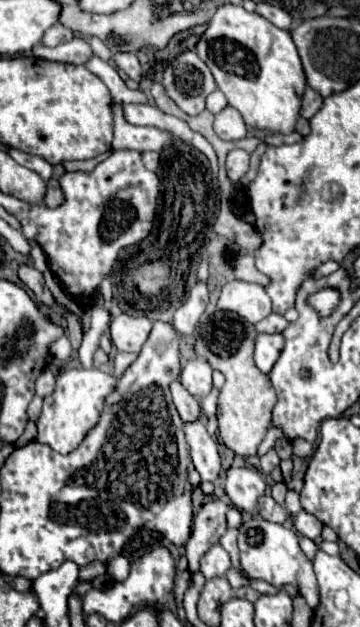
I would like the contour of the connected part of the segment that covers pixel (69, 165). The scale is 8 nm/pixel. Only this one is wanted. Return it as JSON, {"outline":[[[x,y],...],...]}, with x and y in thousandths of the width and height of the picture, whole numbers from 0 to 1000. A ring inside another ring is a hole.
{"outline":[[[300,241],[300,244],[289,244],[289,247],[272,247],[272,250],[261,250],[261,254],[244,254],[244,257],[183,257],[178,260],[178,270],[183,273],[256,273],[278,257],[289,257],[300,247],[306,247],[311,241]]]}

